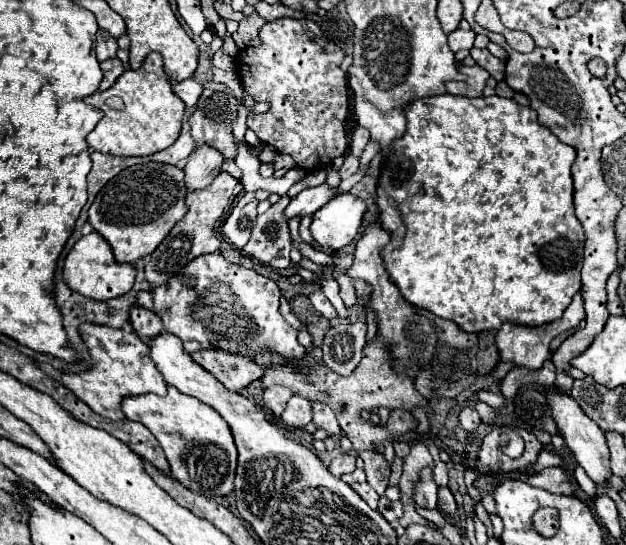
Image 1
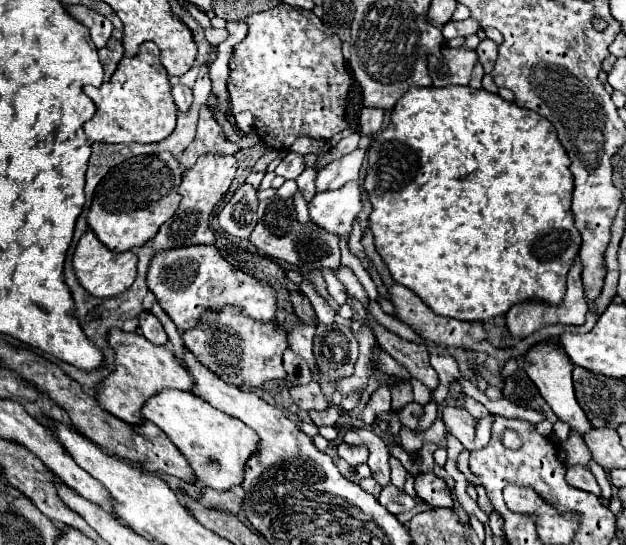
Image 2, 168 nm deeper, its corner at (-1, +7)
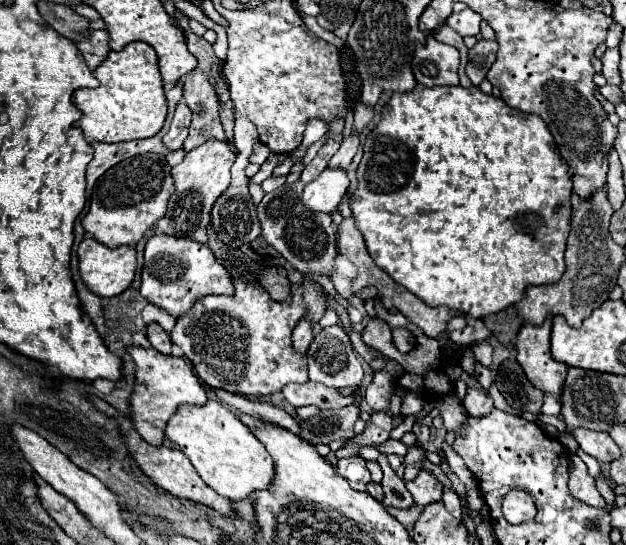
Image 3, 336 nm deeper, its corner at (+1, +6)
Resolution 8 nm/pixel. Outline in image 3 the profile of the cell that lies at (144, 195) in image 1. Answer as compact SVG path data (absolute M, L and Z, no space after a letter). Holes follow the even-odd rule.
M142 154L128 158L112 166L94 184L90 210L82 220L88 234L100 240L108 248L136 246L144 238L146 230L152 228L168 210L168 200L174 192L170 164L160 154Z

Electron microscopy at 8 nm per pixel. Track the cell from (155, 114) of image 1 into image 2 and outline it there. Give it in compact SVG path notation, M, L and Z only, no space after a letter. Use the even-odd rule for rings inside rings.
M142 43L134 57L124 57L110 81L98 89L84 87L84 93L94 101L96 113L84 123L90 141L100 143L156 143L166 139L176 127L176 103L170 95L168 73L160 63L160 51L154 43Z

